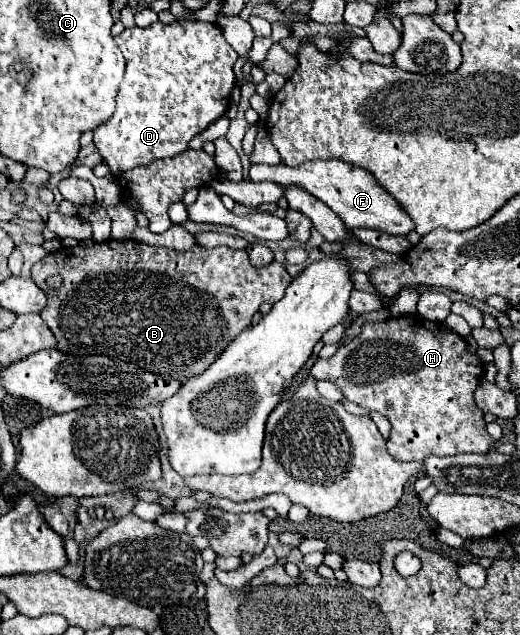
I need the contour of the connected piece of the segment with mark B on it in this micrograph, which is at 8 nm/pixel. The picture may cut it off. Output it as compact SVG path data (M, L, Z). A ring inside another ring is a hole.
M109 239L103 243L95 243L95 245L77 245L73 249L63 247L57 253L49 253L41 261L37 261L31 267L31 277L37 283L37 287L41 287L47 293L47 307L41 311L41 317L47 323L47 327L53 331L53 335L57 337L57 341L59 341L57 349L67 351L67 353L81 353L81 355L123 355L123 359L127 359L129 363L135 363L147 371L165 371L165 375L179 375L185 379L191 379L193 375L199 375L201 371L205 371L215 361L219 351L223 351L223 347L227 347L227 343L231 343L231 339L235 339L235 335L239 335L239 331L243 331L251 325L251 317L259 311L259 305L265 301L275 303L279 297L285 295L285 289L291 283L291 275L285 271L285 267L281 263L273 261L267 267L253 267L249 263L245 249L229 249L229 247L205 249L205 247L197 245L191 251L179 253L179 251L171 251L167 247L151 247L151 245L133 241L133 239L125 239L125 241ZM53 273L63 277L63 285L59 291L51 291L45 283L47 277Z

